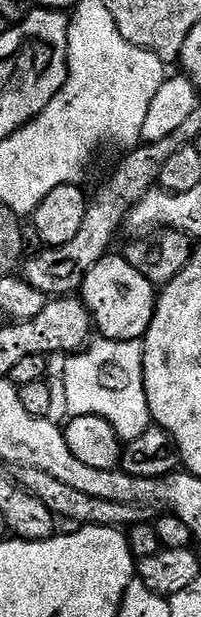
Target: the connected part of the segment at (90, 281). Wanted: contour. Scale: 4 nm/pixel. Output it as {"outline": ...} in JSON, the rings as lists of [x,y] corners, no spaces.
{"outline":[[[110,253],[100,259],[87,273],[79,292],[85,308],[93,317],[96,330],[104,338],[115,341],[144,340],[153,320],[153,309],[157,306],[157,295],[151,281],[139,273],[120,254]]]}

